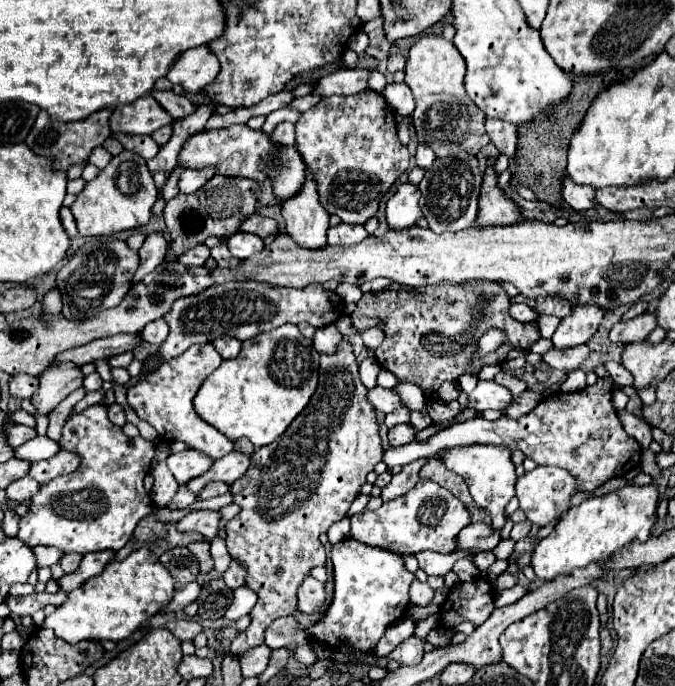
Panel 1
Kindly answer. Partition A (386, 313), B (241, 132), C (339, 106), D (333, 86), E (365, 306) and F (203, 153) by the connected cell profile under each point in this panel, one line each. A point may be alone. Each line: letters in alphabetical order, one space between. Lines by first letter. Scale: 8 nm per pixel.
A E
B F
C
D

